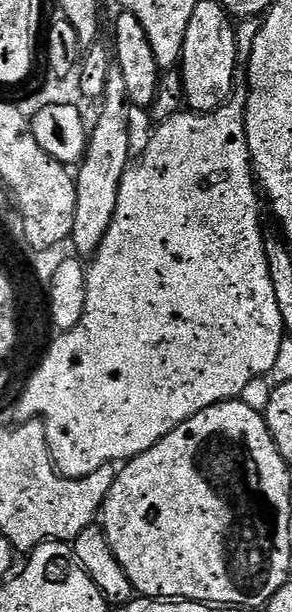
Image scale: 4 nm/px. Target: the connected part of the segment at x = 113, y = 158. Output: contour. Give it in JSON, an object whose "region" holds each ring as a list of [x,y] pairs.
{"region":[[[116,63],[109,69],[107,83],[102,98],[102,111],[98,121],[92,127],[87,151],[76,173],[75,191],[77,193],[76,209],[74,210],[73,229],[71,231],[71,244],[79,256],[90,257],[97,251],[107,229],[110,228],[111,219],[115,213],[115,205],[118,200],[119,182],[123,173],[129,166],[130,137],[128,135],[128,121],[126,119],[127,85],[124,75]]]}

